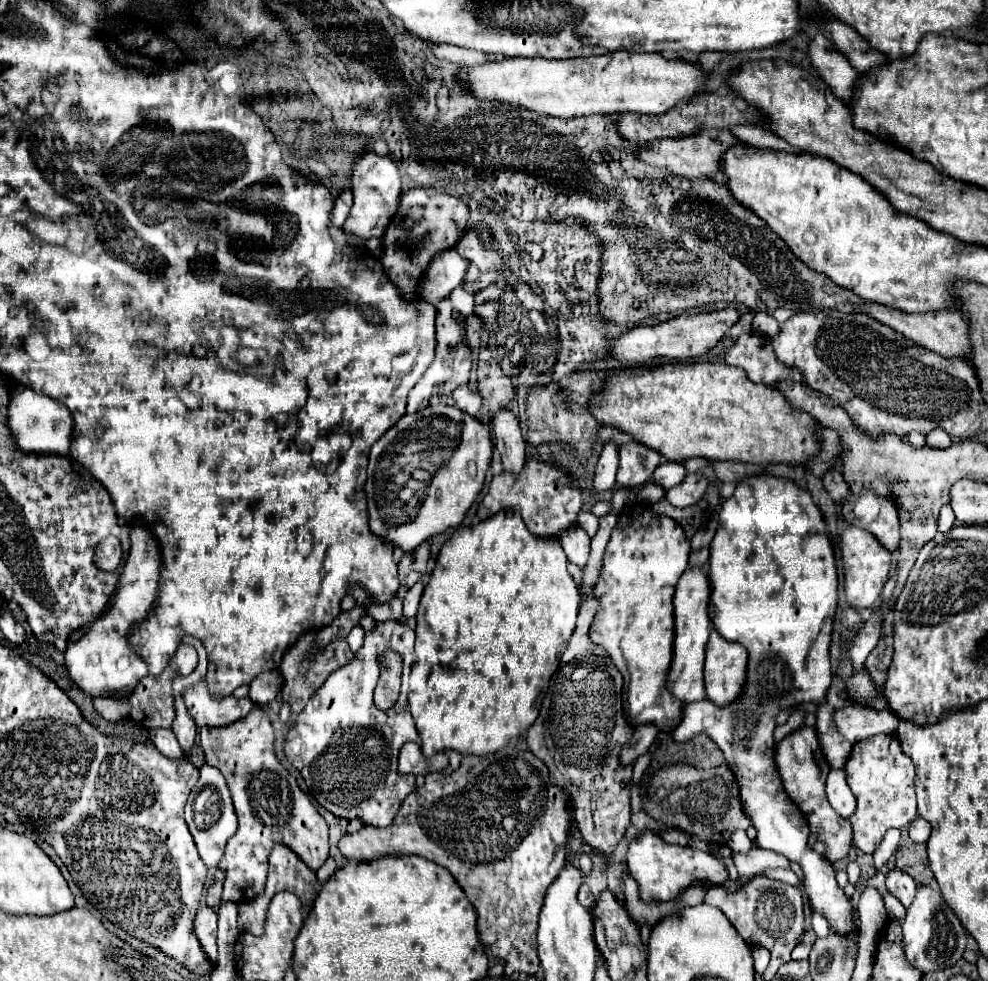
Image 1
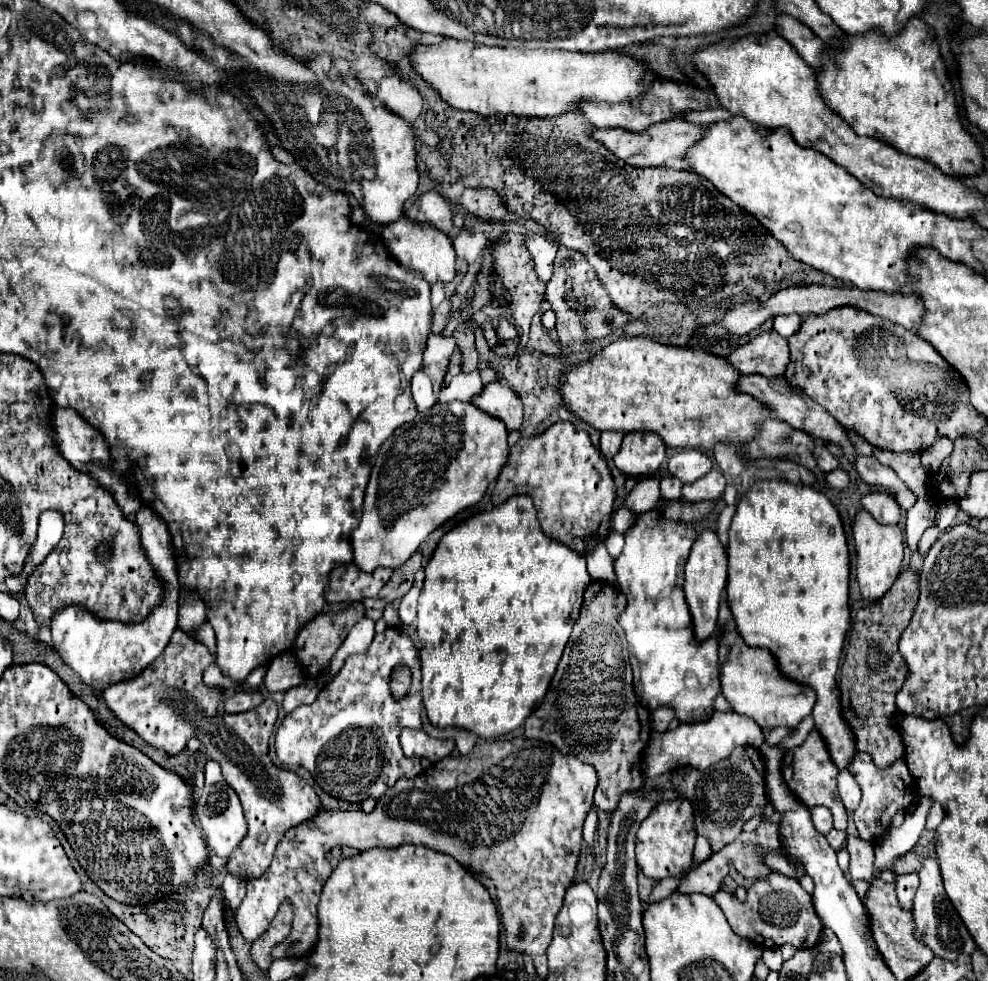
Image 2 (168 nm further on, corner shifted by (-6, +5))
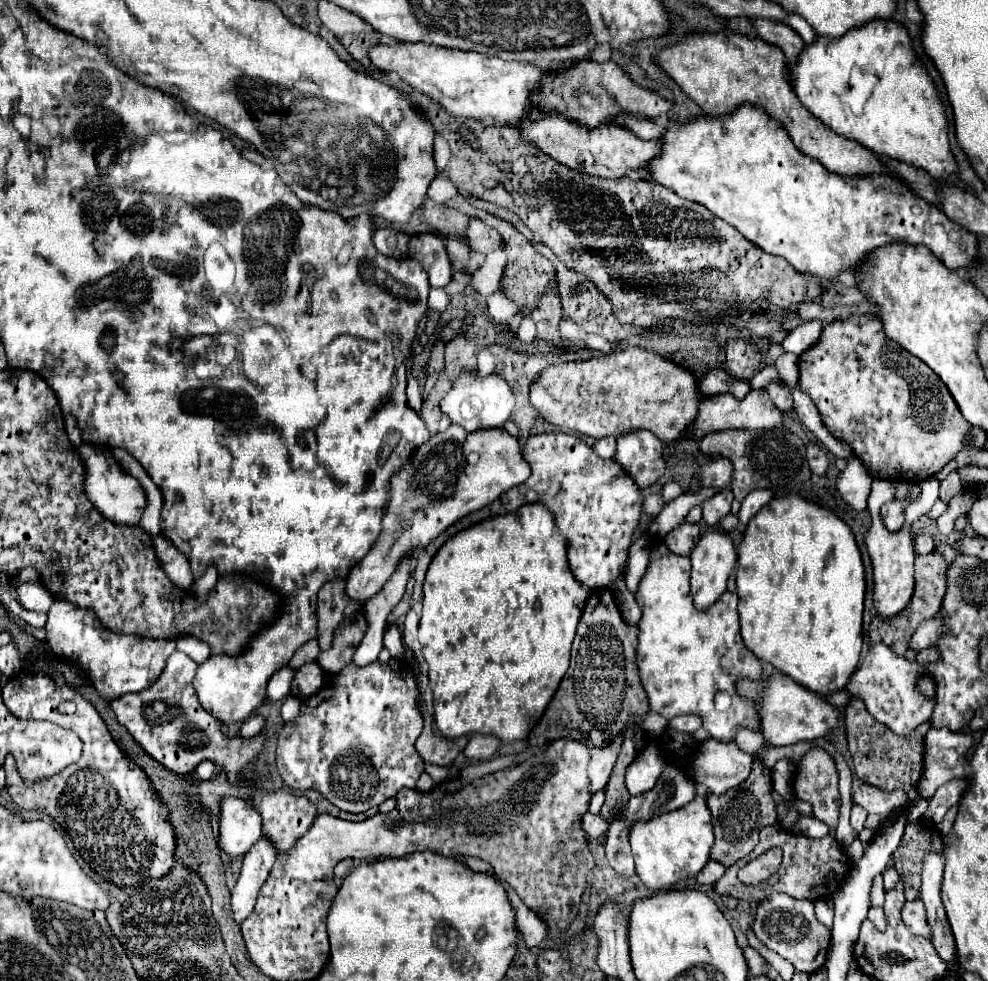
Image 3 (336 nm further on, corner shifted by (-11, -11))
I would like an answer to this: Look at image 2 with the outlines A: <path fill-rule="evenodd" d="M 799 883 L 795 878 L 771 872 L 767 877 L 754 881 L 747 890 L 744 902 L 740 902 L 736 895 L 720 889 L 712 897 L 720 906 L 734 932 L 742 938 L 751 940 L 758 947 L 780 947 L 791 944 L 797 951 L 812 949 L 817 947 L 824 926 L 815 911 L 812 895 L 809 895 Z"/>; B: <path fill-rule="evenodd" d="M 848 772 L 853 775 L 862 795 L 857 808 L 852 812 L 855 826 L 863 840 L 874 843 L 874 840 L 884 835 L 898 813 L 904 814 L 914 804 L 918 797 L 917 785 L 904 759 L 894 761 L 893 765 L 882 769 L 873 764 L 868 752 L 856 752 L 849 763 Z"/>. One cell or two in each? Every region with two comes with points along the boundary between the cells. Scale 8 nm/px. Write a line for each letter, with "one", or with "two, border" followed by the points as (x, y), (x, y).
A: one
B: one

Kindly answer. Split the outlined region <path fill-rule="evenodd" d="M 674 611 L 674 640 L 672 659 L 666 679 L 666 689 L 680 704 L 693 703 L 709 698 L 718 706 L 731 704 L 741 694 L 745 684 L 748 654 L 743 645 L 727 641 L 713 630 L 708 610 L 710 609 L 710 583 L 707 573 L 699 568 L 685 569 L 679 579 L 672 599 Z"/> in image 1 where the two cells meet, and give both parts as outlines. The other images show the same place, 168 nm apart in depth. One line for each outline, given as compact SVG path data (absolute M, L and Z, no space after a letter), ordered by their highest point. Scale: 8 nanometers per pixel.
M699 568L685 569L677 583L672 603L674 607L674 640L666 689L680 704L702 701L706 698L704 686L706 646L713 629L708 614L710 583L707 573Z
M711 631L704 661L704 686L706 698L718 706L731 704L741 694L743 684L745 684L748 654L743 645L732 641L727 641L717 633Z

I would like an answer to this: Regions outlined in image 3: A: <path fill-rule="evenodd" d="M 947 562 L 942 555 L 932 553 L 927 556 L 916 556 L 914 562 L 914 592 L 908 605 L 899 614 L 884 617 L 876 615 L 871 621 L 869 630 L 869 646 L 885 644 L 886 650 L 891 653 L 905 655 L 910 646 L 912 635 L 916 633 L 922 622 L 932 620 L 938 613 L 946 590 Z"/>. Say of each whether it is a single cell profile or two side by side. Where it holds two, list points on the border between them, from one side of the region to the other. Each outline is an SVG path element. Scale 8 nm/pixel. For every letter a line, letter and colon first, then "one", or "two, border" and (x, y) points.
A: one

